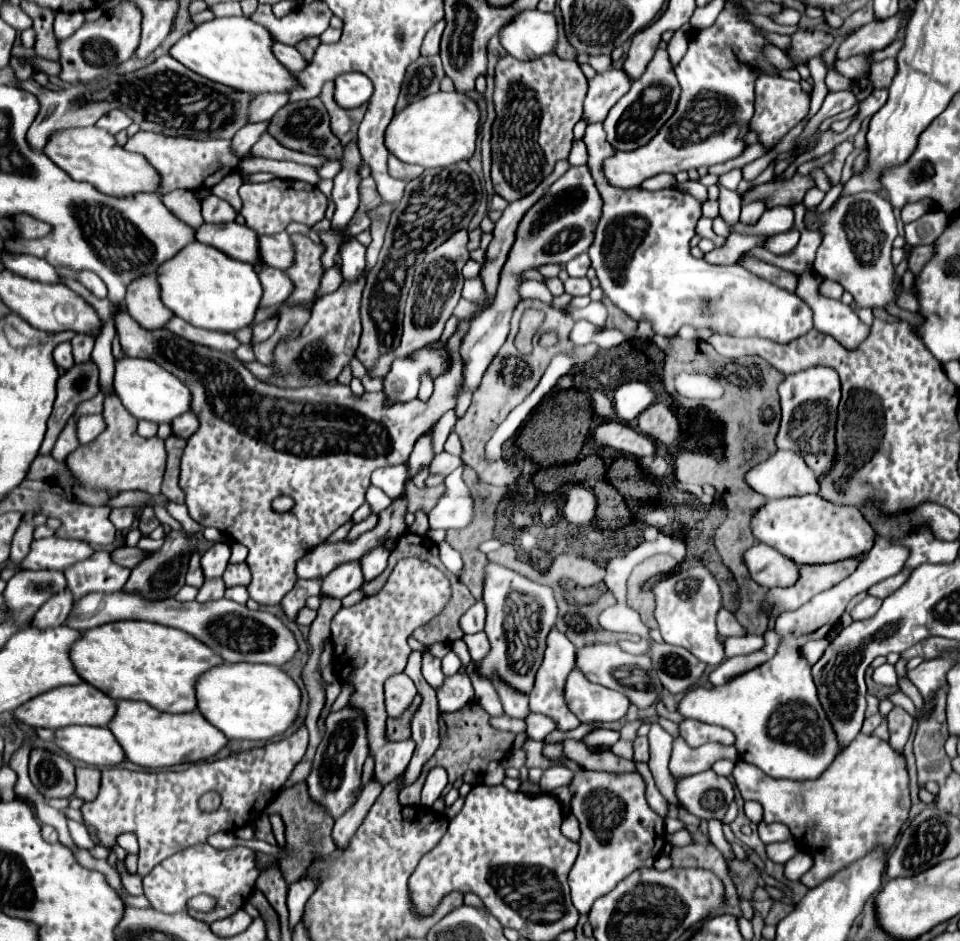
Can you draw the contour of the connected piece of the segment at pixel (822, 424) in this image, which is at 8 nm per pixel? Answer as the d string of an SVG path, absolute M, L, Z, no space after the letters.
M815 366L785 376L783 384L779 386L779 396L781 396L781 424L775 438L777 448L799 452L807 466L817 476L827 472L835 458L835 420L837 404L841 398L841 384L837 372L825 366Z

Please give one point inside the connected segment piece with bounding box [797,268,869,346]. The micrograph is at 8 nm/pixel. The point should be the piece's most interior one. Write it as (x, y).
(831, 316)

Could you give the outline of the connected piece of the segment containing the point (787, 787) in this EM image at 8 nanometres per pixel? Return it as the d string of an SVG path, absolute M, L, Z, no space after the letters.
M859 734L855 740L833 760L833 764L817 778L807 782L795 782L795 780L775 780L753 764L747 764L739 760L733 770L735 784L743 796L743 800L755 800L763 806L763 820L769 822L781 822L787 824L791 830L791 836L797 836L799 846L811 854L813 866L807 872L807 876L801 878L801 882L807 888L815 888L825 878L833 876L837 870L845 868L847 864L863 858L867 852L871 852L875 846L891 848L895 844L895 838L905 824L911 808L909 800L909 776L905 768L905 758L897 754L887 742L879 740L877 736Z

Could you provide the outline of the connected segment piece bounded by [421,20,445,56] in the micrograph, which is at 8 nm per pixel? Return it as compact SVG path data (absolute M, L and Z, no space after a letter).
M441 20L439 24L435 24L435 28L431 28L431 32L427 32L427 36L423 40L423 46L421 46L421 54L423 56L439 54L439 40L441 40L443 28L445 28L445 20Z

